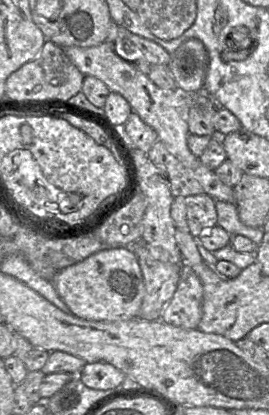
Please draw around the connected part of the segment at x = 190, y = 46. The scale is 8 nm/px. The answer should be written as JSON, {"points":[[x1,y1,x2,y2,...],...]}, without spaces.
{"points":[[191,38,169,54,171,60,167,67,178,88,185,93,201,91,208,70,208,53,204,44]]}

